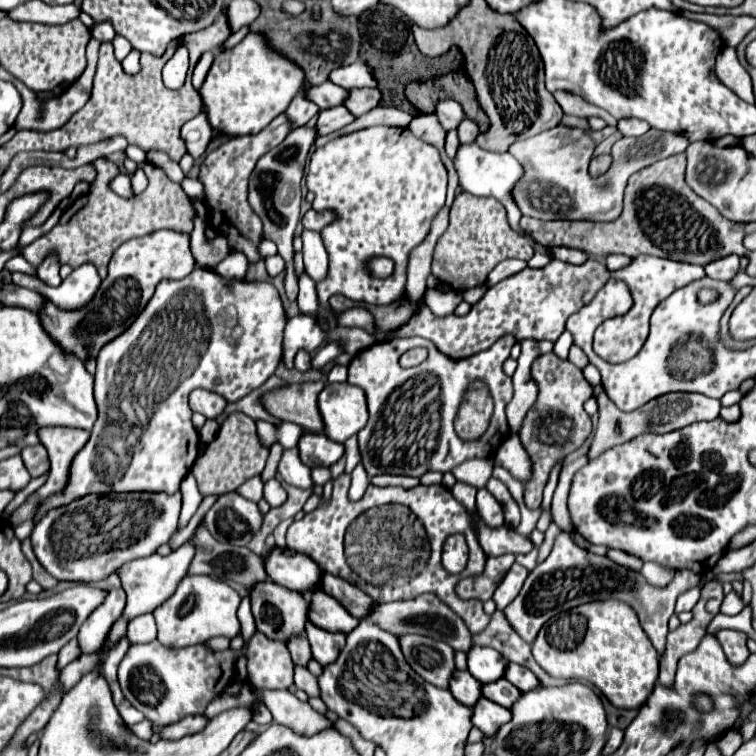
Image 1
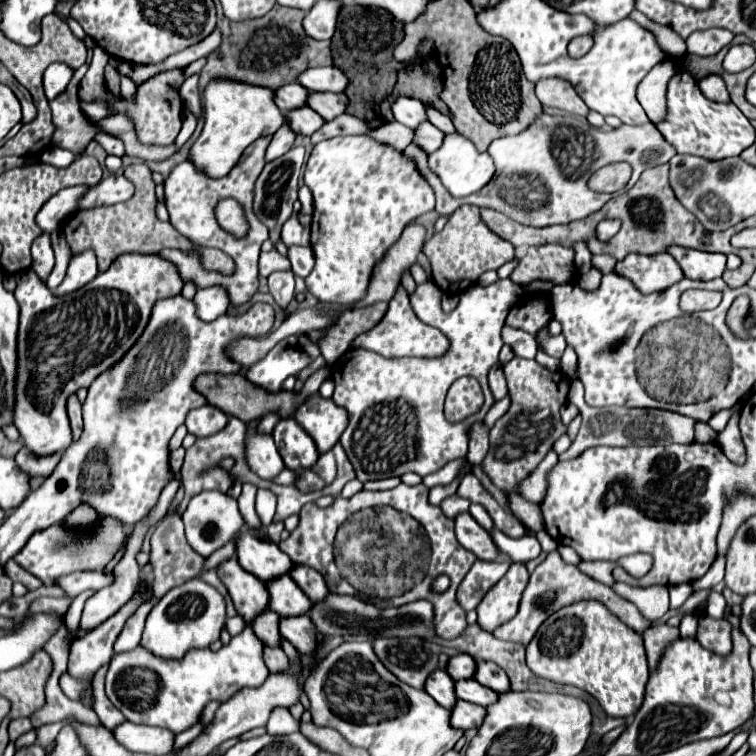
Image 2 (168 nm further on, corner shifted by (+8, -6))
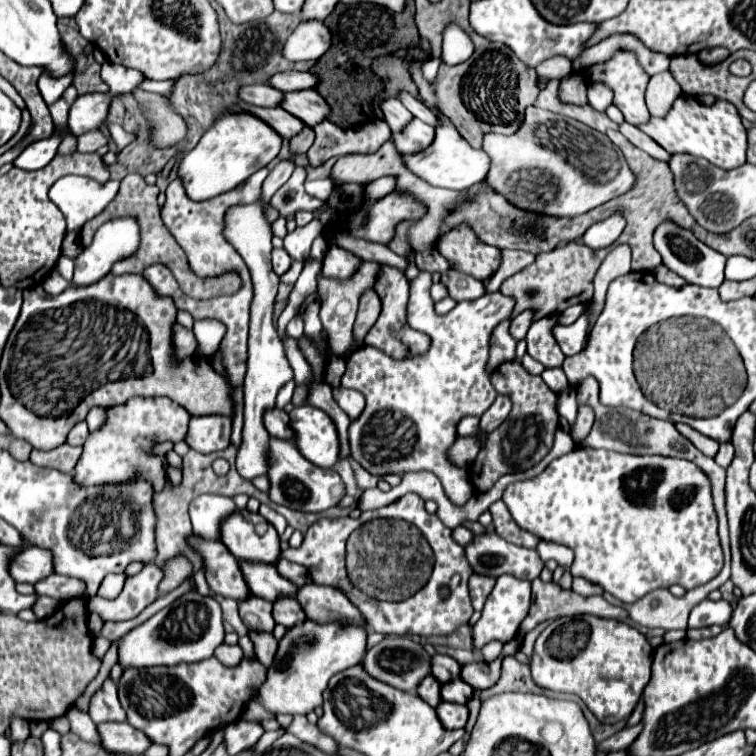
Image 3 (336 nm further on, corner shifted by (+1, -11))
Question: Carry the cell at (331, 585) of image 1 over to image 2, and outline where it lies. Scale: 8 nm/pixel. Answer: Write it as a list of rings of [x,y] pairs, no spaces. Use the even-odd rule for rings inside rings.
[[[295,566],[295,570],[291,570],[289,576],[297,582],[297,586],[307,594],[307,598],[311,602],[325,602],[327,600],[329,588],[317,570],[311,570],[309,566]]]

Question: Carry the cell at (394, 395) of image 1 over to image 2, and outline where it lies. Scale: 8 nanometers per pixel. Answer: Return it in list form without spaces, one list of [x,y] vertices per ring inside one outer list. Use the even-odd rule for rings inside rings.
[[[511,278],[497,280],[489,286],[469,286],[459,300],[459,306],[453,312],[445,313],[441,307],[442,290],[439,290],[433,282],[425,282],[417,286],[415,294],[411,296],[411,306],[417,317],[426,324],[437,326],[441,332],[445,332],[451,340],[451,350],[443,358],[383,358],[381,354],[375,354],[371,350],[361,350],[361,348],[351,348],[347,350],[331,368],[331,380],[335,382],[335,392],[333,400],[337,406],[347,408],[349,412],[349,426],[341,436],[341,444],[347,452],[349,462],[355,468],[357,480],[369,482],[369,480],[383,480],[389,476],[403,476],[407,472],[415,472],[419,476],[427,476],[439,468],[443,468],[447,462],[455,458],[465,458],[467,456],[467,446],[469,446],[469,430],[473,424],[483,422],[487,410],[495,404],[495,398],[489,390],[487,384],[487,372],[489,368],[499,360],[499,350],[503,346],[501,330],[505,326],[505,316],[507,310],[523,298],[523,288]],[[461,376],[473,376],[479,380],[483,394],[485,394],[485,404],[483,408],[459,422],[459,424],[449,424],[443,416],[443,402],[449,386],[461,378]]]

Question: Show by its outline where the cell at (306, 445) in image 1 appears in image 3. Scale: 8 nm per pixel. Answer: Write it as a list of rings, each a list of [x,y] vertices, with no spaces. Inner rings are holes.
[[[272,407],[272,409],[266,409],[264,411],[264,427],[270,435],[278,435],[278,439],[288,439],[290,441],[290,427],[286,423],[288,419],[288,413],[278,409],[278,407]]]

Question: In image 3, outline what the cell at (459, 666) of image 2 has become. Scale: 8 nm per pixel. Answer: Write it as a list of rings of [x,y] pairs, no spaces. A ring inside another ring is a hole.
[[[434,655],[430,659],[430,675],[434,679],[438,679],[440,683],[446,683],[450,679],[456,679],[458,677],[458,671],[460,671],[458,661],[454,661],[448,655]]]

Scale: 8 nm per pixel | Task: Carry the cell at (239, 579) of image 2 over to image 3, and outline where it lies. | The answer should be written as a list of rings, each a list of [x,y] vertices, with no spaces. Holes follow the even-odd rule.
[[[190,535],[188,543],[194,551],[198,549],[206,581],[216,595],[232,597],[236,601],[246,599],[246,593],[250,591],[246,591],[246,581],[238,571],[238,561],[230,551],[226,551],[226,547],[222,547],[220,541],[206,541],[198,535]]]

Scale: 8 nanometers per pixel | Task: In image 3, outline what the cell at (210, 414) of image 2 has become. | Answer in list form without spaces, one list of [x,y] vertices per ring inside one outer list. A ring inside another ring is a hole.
[[[224,415],[192,417],[184,441],[190,445],[190,449],[202,455],[224,451],[230,445],[230,417]]]

